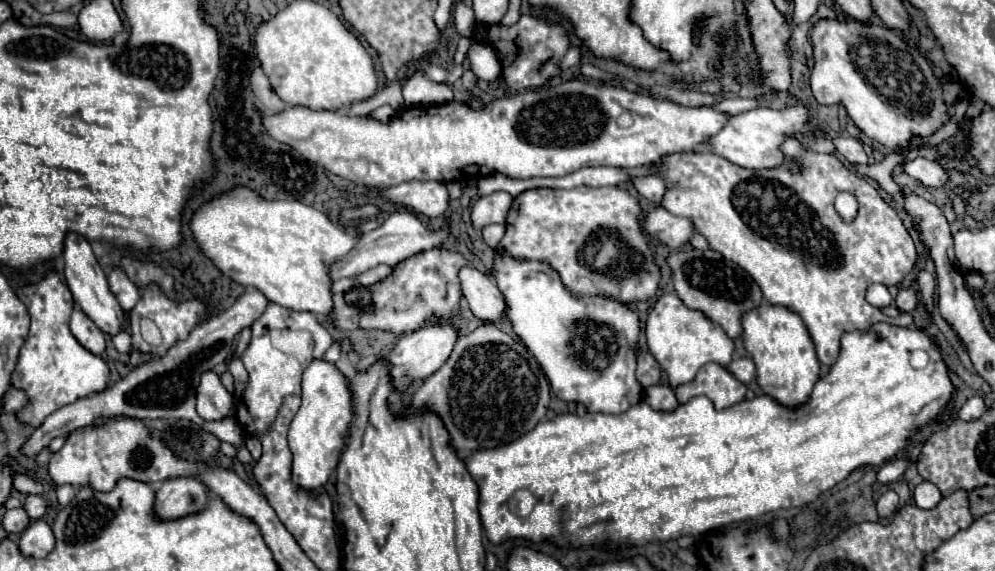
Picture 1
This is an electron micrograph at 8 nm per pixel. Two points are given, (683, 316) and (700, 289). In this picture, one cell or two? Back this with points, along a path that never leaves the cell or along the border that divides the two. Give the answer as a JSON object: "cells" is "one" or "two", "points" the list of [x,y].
{"cells":"two","points":[[672,290],[689,309],[702,311],[707,316],[707,319],[720,325],[722,330],[725,330],[725,333],[736,342]]}

